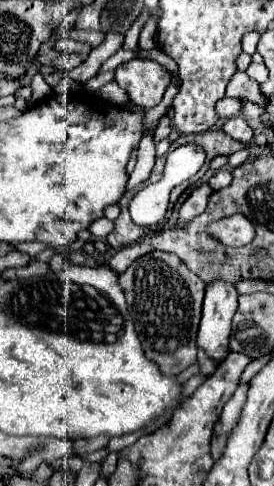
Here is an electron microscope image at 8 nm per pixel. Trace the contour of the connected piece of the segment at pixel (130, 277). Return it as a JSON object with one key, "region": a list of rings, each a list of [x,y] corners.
{"region":[[[152,251],[140,259],[136,259],[120,277],[118,283],[126,295],[128,303],[128,313],[134,319],[136,333],[140,337],[142,349],[150,361],[154,361],[160,367],[162,375],[178,375],[180,371],[188,369],[190,365],[196,363],[196,333],[198,333],[198,323],[202,317],[202,299],[204,299],[204,289],[206,283],[194,275],[174,253],[166,251]]]}

